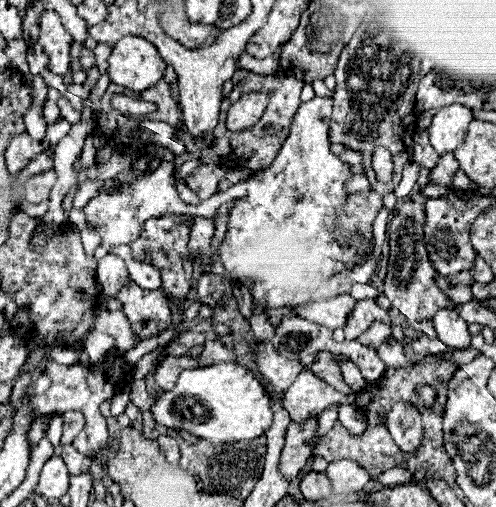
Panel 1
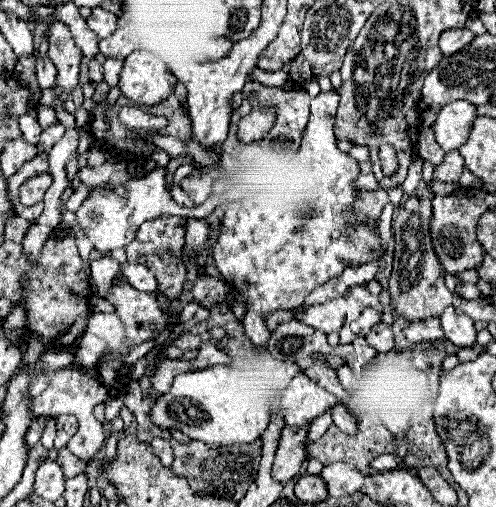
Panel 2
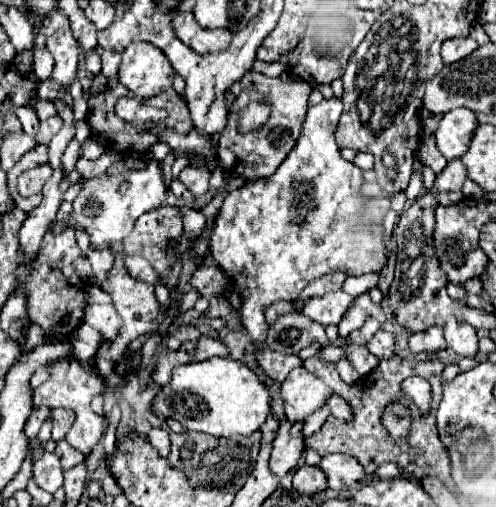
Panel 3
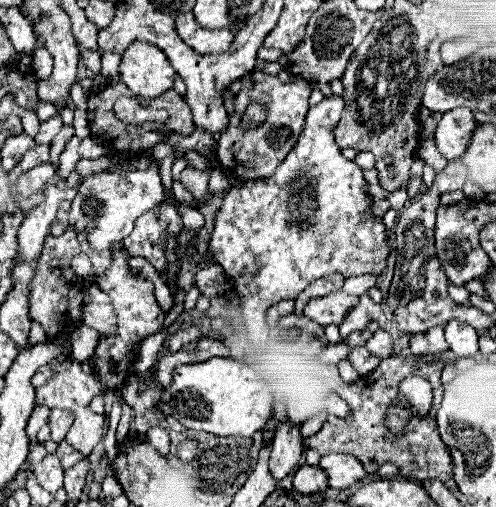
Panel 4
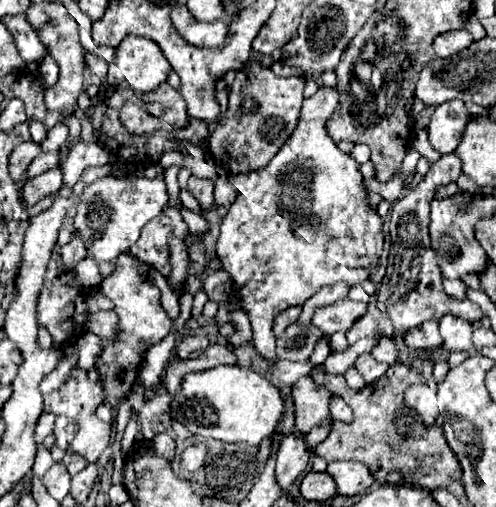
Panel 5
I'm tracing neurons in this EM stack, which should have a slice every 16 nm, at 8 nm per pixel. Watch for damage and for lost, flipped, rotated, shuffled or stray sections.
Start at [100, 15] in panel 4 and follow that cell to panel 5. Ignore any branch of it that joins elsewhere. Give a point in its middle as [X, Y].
[94, 4]

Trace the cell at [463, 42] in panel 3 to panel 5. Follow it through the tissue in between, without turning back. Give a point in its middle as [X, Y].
[451, 43]

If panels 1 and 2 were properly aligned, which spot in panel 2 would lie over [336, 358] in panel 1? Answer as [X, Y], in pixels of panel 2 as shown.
[330, 361]

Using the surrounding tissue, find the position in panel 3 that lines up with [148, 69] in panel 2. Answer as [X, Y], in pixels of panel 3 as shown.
[146, 61]

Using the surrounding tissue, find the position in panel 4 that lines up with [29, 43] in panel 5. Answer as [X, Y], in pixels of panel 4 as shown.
[23, 36]

